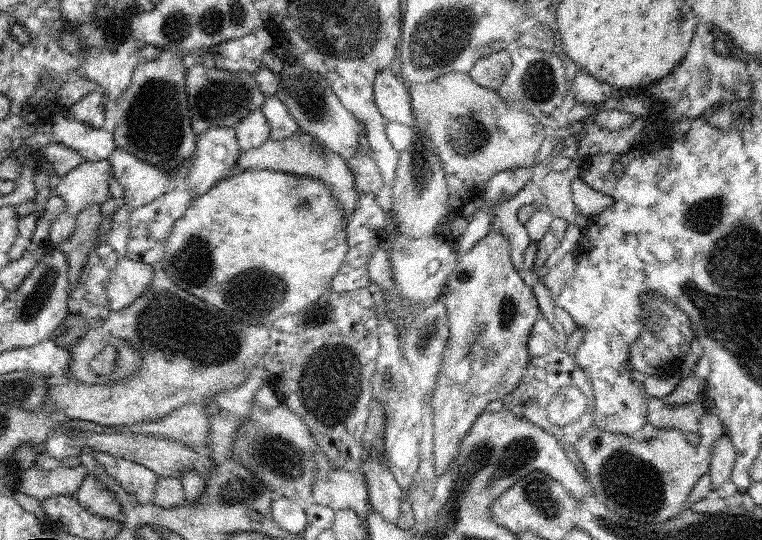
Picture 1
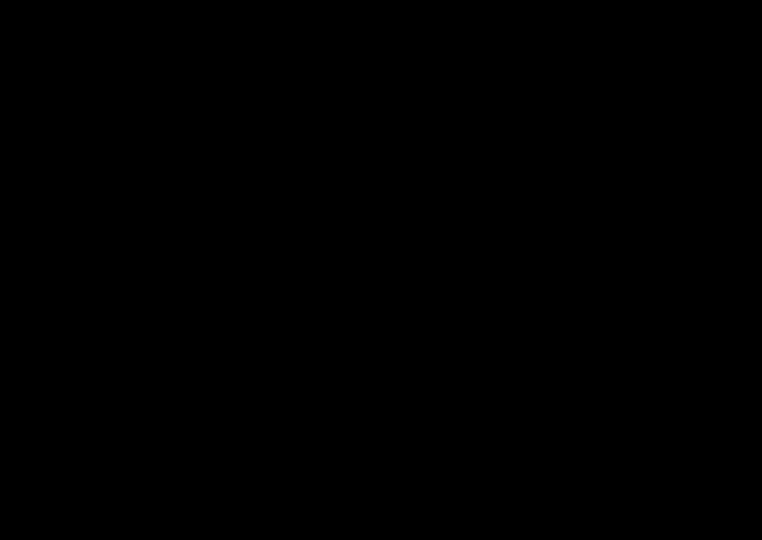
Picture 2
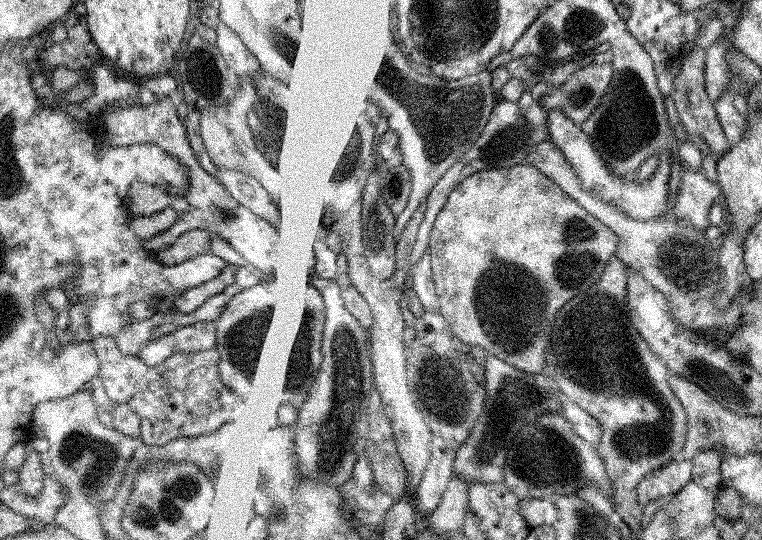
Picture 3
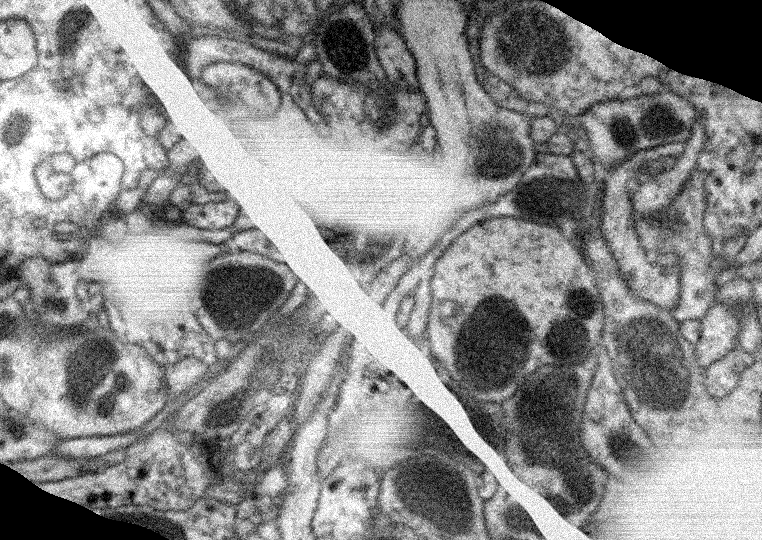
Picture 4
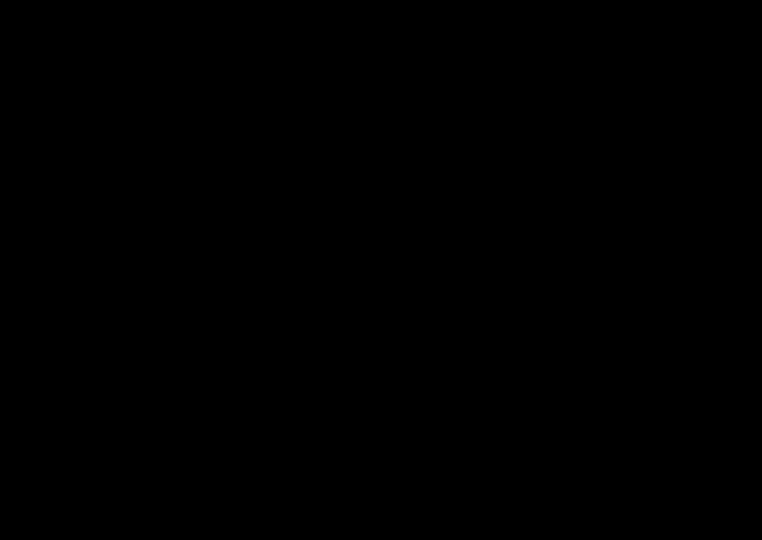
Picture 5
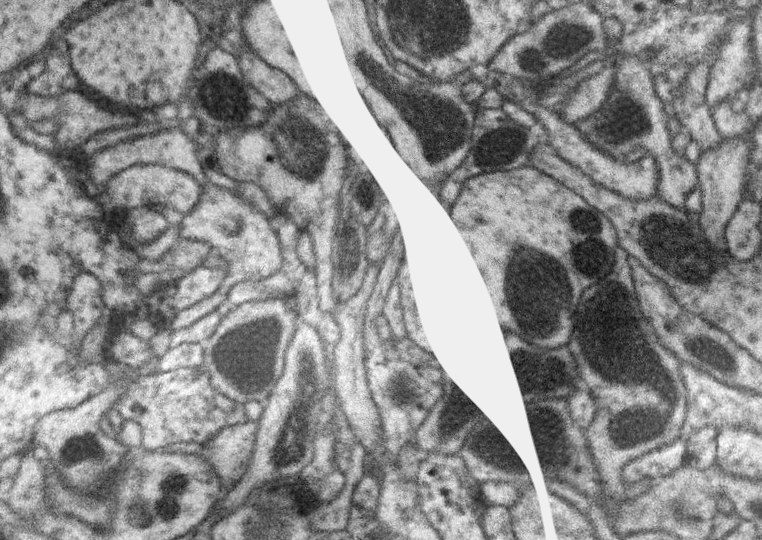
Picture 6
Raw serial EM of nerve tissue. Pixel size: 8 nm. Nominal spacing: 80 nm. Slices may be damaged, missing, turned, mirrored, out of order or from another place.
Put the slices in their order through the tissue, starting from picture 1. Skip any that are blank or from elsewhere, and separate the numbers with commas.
1, 3, 6, 4

